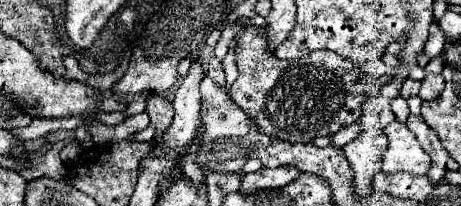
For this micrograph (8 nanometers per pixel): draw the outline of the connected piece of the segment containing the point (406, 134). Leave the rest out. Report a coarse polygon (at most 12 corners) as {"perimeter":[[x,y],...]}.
{"perimeter":[[401,123],[387,127],[383,173],[425,175],[429,155]]}

